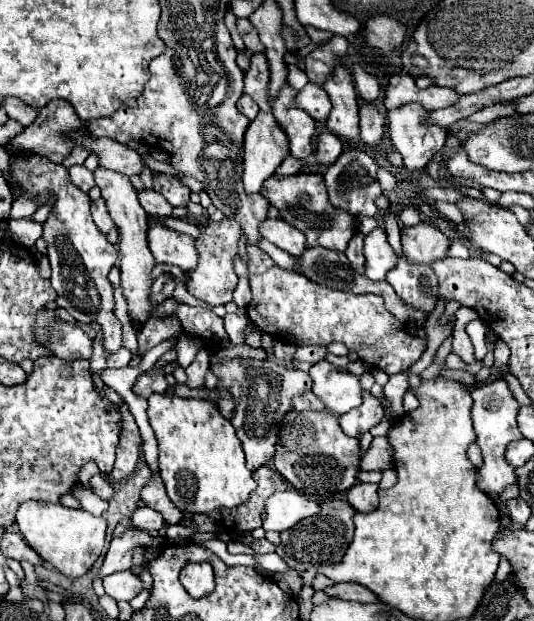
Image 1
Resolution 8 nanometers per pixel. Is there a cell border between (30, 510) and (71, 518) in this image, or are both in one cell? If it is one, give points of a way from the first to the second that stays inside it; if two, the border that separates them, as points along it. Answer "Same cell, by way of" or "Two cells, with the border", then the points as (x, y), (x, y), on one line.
Same cell, by way of (49, 521)

